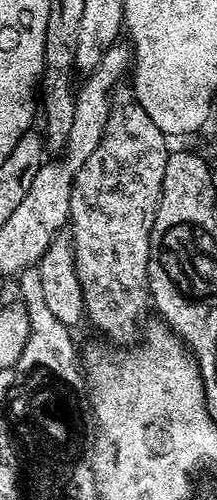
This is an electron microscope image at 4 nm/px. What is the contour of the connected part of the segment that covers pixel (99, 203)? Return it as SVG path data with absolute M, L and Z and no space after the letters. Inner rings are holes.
M119 84L115 86L110 93L110 114L108 122L105 124L104 135L101 136L100 143L94 149L93 154L89 156L89 160L85 161L81 170L75 174L72 182L71 199L69 200L69 233L71 236L71 246L75 249L75 267L77 268L77 280L81 282L81 292L83 293L83 305L85 307L86 317L91 318L93 325L104 330L111 338L116 338L119 342L131 342L135 338L135 329L139 326L139 317L146 310L149 310L149 291L147 289L147 265L149 264L149 240L153 232L153 220L157 212L157 204L161 196L161 184L165 180L165 160L169 153L168 135L161 132L161 128L157 128L157 124L153 124L153 120L149 120L149 116L145 112L145 108L141 108L141 104L135 101L135 92L130 85Z

